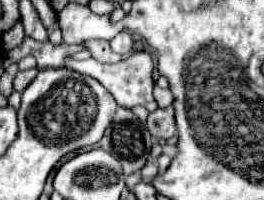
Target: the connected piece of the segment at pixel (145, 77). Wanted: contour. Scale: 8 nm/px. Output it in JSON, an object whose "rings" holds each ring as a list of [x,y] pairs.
{"rings":[[[134,52],[132,56],[120,60],[118,64],[100,64],[96,62],[94,58],[88,58],[88,60],[82,60],[82,62],[76,62],[76,60],[70,60],[66,58],[66,66],[80,72],[80,74],[86,74],[86,76],[92,76],[96,80],[100,80],[100,84],[116,98],[116,102],[124,108],[134,108],[136,104],[142,104],[146,106],[150,112],[158,110],[158,104],[152,96],[152,90],[154,90],[154,60],[150,56],[150,52]]]}

